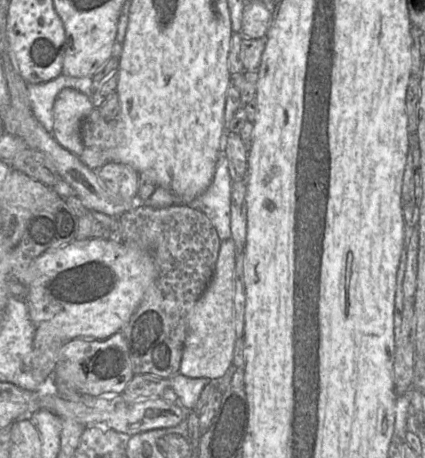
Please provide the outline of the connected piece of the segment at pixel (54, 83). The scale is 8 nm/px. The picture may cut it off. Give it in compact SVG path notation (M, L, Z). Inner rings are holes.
M61 74L46 83L27 84L32 114L48 133L53 134L53 106L56 97L65 88L75 89L90 98L92 79L91 77L75 78Z

